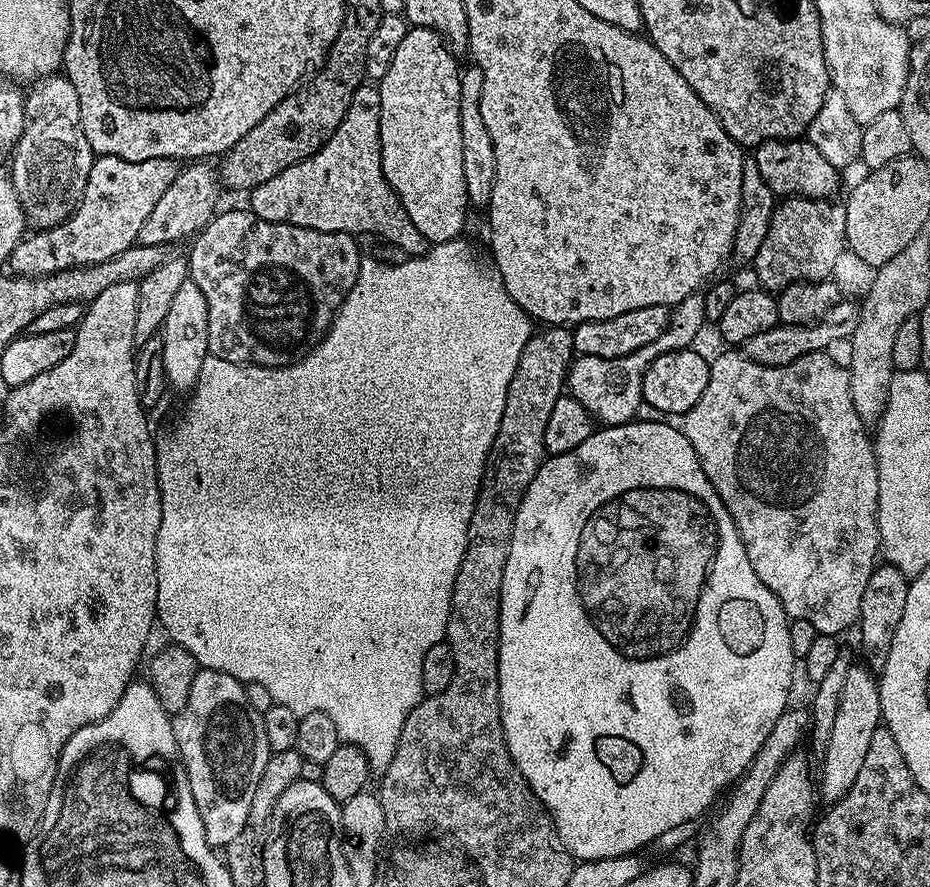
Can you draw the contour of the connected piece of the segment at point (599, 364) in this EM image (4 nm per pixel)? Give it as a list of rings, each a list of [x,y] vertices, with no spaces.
[[[700,294],[687,296],[683,302],[671,309],[668,329],[650,346],[642,346],[642,350],[634,350],[634,354],[626,354],[622,358],[594,358],[593,356],[577,355],[568,369],[566,381],[567,391],[593,418],[601,425],[626,424],[635,417],[635,411],[644,399],[642,382],[649,366],[667,352],[676,352],[679,348],[689,347],[692,339],[706,327],[704,319],[704,297]]]

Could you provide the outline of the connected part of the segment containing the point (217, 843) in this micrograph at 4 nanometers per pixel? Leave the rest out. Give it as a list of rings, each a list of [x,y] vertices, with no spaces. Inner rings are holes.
[[[200,668],[190,686],[190,698],[186,698],[186,706],[175,713],[172,730],[180,751],[180,761],[184,764],[186,778],[190,782],[190,794],[194,794],[194,806],[198,806],[208,843],[213,849],[223,850],[249,827],[251,820],[248,819],[254,816],[254,794],[260,785],[268,757],[273,753],[272,747],[266,742],[264,717],[258,710],[254,710],[254,706],[250,706],[241,681],[230,674],[222,674],[222,670]]]

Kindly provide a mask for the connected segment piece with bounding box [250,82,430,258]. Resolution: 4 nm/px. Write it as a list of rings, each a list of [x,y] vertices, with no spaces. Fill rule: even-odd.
[[[372,82],[360,84],[354,90],[354,98],[350,98],[350,110],[346,110],[346,118],[342,118],[338,130],[334,130],[332,137],[315,154],[274,174],[270,182],[262,182],[262,186],[251,189],[251,212],[266,222],[302,226],[323,232],[347,232],[349,236],[357,238],[363,237],[363,232],[373,232],[373,237],[391,238],[410,258],[424,255],[430,247],[428,240],[418,231],[418,226],[410,222],[410,214],[406,214],[402,202],[384,177],[380,153],[381,106],[379,87]]]

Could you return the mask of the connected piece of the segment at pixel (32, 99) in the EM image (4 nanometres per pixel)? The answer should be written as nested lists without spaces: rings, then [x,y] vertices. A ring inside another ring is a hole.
[[[67,75],[33,81],[24,99],[23,132],[13,152],[9,176],[27,223],[43,230],[67,221],[81,201],[96,157],[82,128],[78,94]]]

